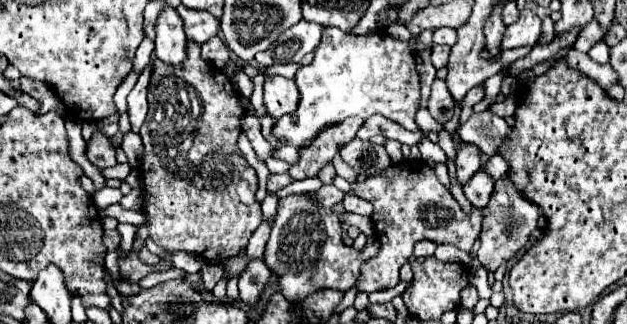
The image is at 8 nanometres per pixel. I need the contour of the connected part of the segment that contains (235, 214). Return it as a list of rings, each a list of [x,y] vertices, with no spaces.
[[[189,41],[187,59],[179,65],[167,65],[153,57],[153,73],[147,93],[149,113],[145,119],[145,127],[141,127],[141,139],[145,145],[141,163],[141,177],[145,183],[143,211],[147,213],[149,223],[137,227],[139,237],[133,243],[131,253],[123,255],[119,251],[121,277],[129,277],[129,283],[139,283],[147,273],[161,271],[161,265],[145,267],[137,259],[137,247],[141,247],[147,237],[151,237],[157,245],[169,251],[187,251],[203,257],[205,261],[223,261],[243,251],[247,247],[249,237],[263,221],[261,205],[255,201],[255,169],[249,167],[237,147],[237,137],[241,133],[241,117],[245,109],[239,103],[237,91],[231,85],[229,77],[209,67],[199,53],[201,47]]]

